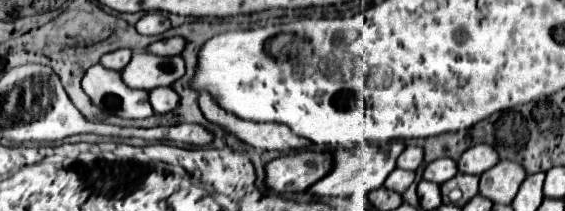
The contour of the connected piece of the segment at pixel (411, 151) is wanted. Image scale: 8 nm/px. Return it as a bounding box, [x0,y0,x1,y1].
[397,144,423,170]

